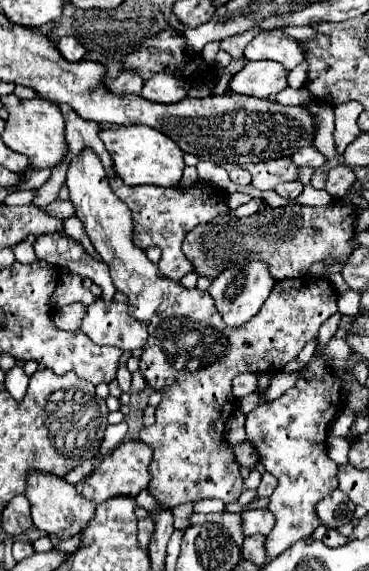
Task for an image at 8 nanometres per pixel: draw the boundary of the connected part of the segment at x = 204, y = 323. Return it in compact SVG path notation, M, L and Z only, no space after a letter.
M85 148L69 162L65 182L93 248L111 268L117 290L129 296L129 314L133 308L133 318L149 330L139 372L153 390L163 394L155 424L139 432L139 440L155 452L149 466L149 494L167 508L203 498L217 498L225 504L235 502L243 492L243 478L225 440L225 424L235 410L231 380L241 372L275 374L297 358L301 348L317 336L321 324L337 312L339 294L335 286L317 276L279 280L257 316L245 326L231 328L221 320L207 292L187 290L179 282L159 278L157 264L149 262L145 252L133 246L129 208L109 188L101 158L91 148Z

